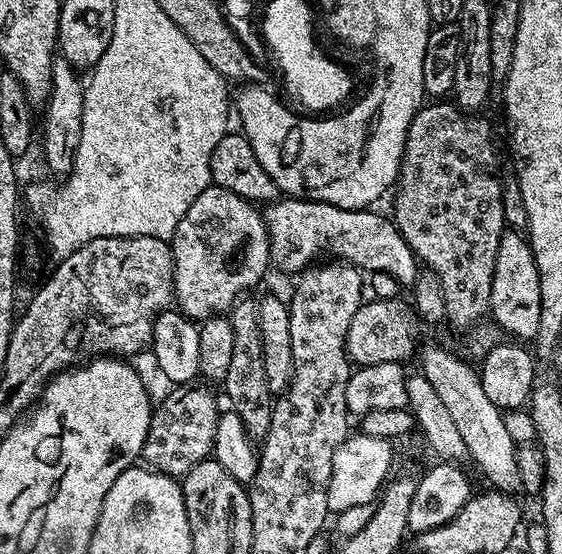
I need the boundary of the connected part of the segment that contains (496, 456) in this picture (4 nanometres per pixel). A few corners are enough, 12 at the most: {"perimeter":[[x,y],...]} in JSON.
{"perimeter":[[439,346],[418,355],[494,489],[521,486],[504,411],[478,369]]}

